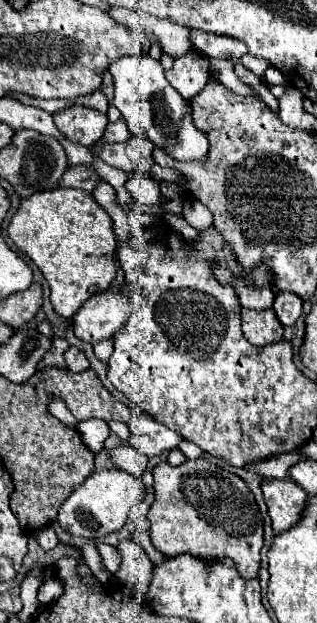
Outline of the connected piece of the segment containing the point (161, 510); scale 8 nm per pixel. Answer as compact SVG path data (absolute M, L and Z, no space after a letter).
M167 463L157 465L153 469L155 477L155 503L149 509L151 521L151 541L157 551L167 557L177 557L177 553L193 553L193 557L201 557L203 561L215 561L221 557L235 559L237 571L247 579L255 579L259 575L261 563L261 547L263 547L263 517L255 503L253 493L243 483L241 477L221 469L185 469L171 467Z

